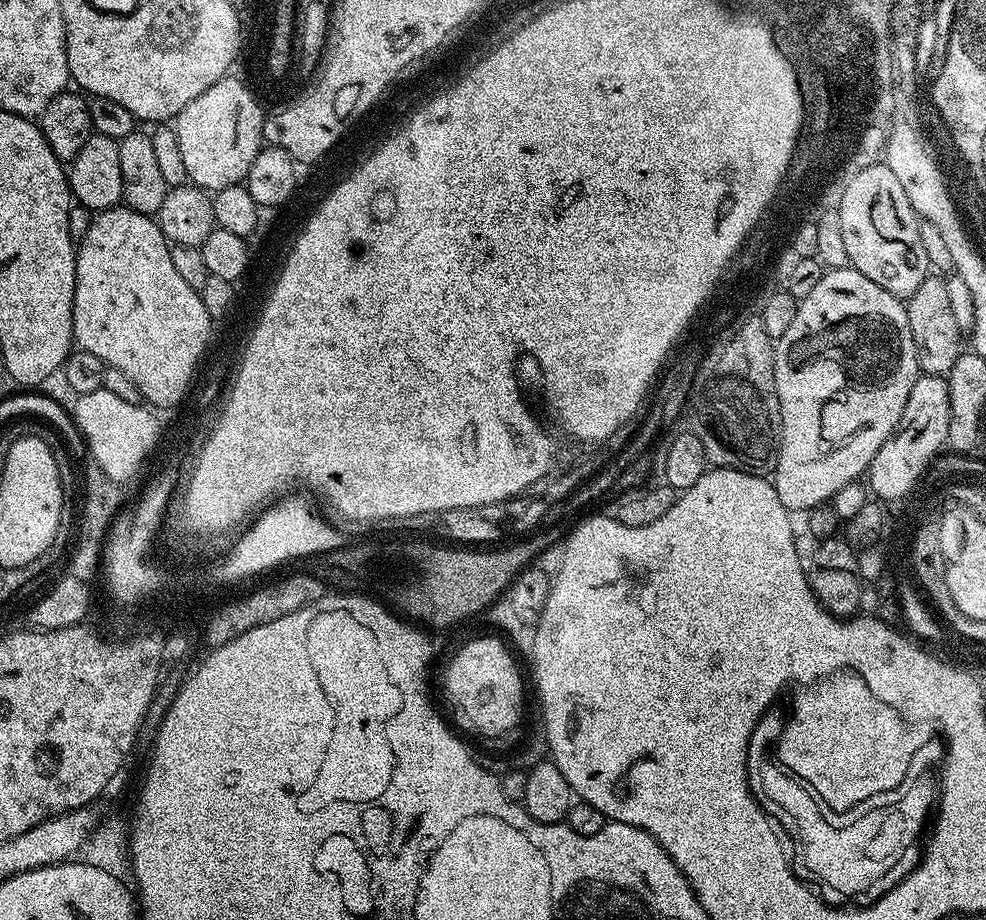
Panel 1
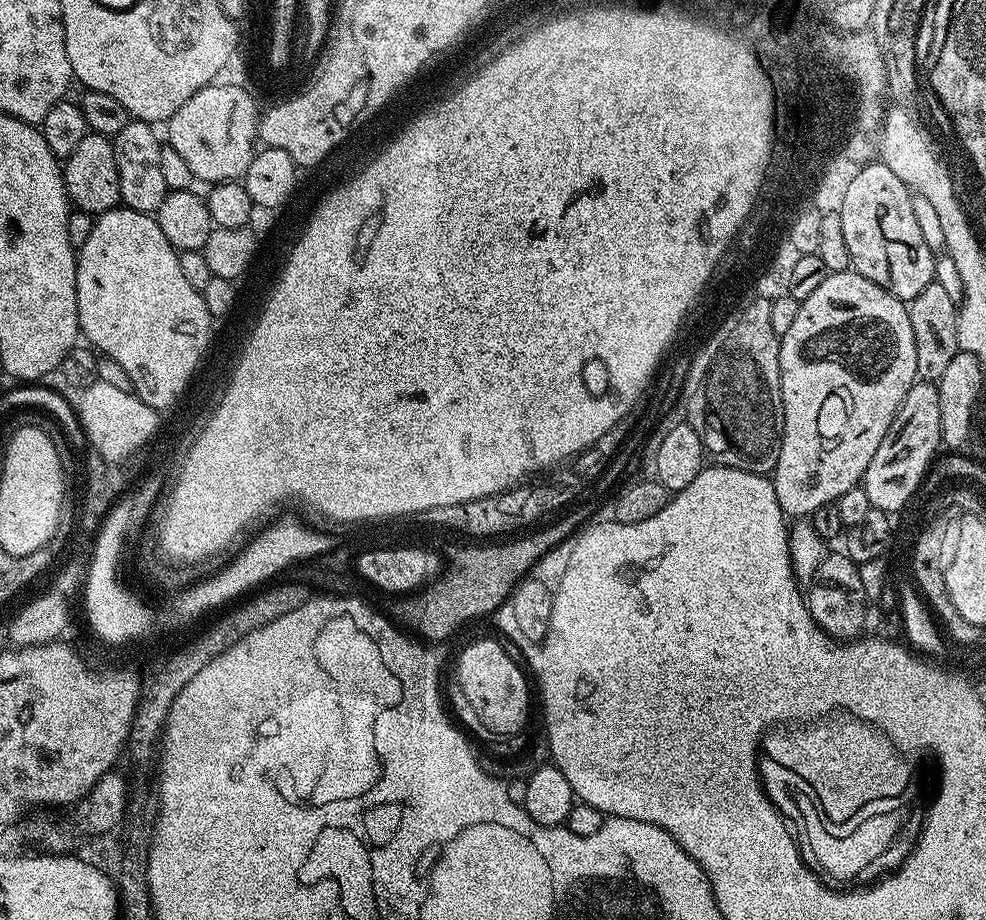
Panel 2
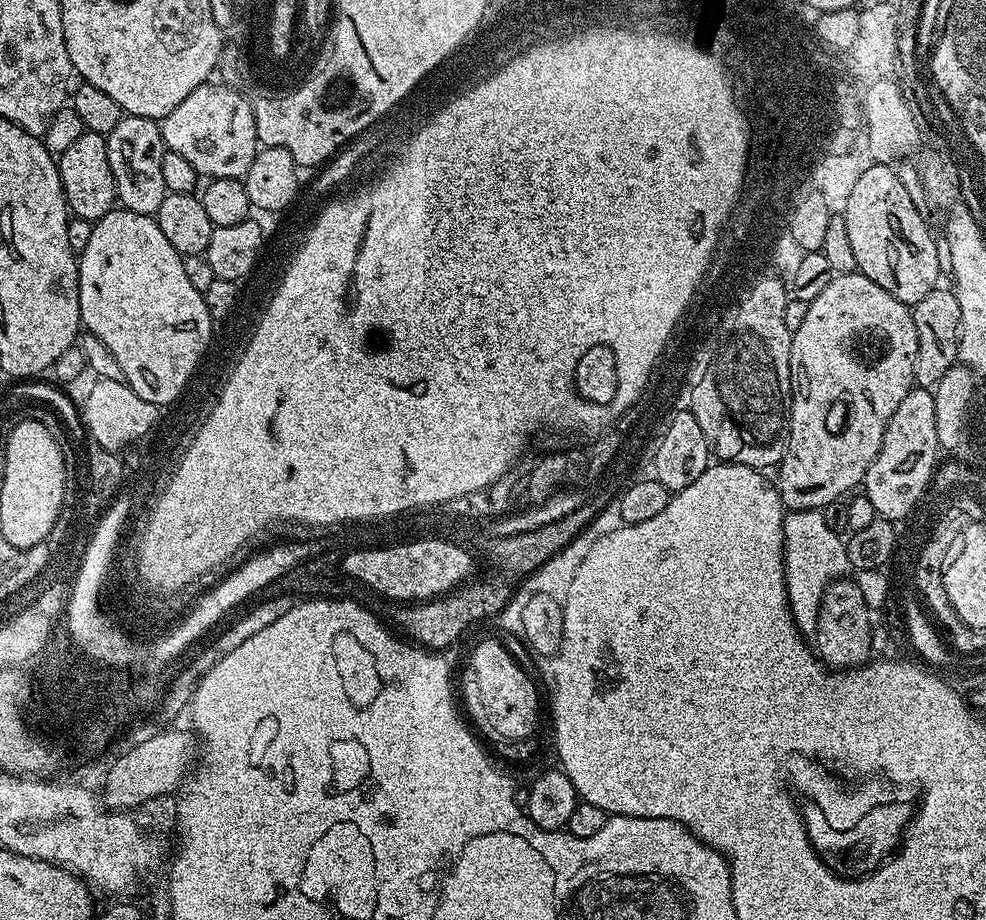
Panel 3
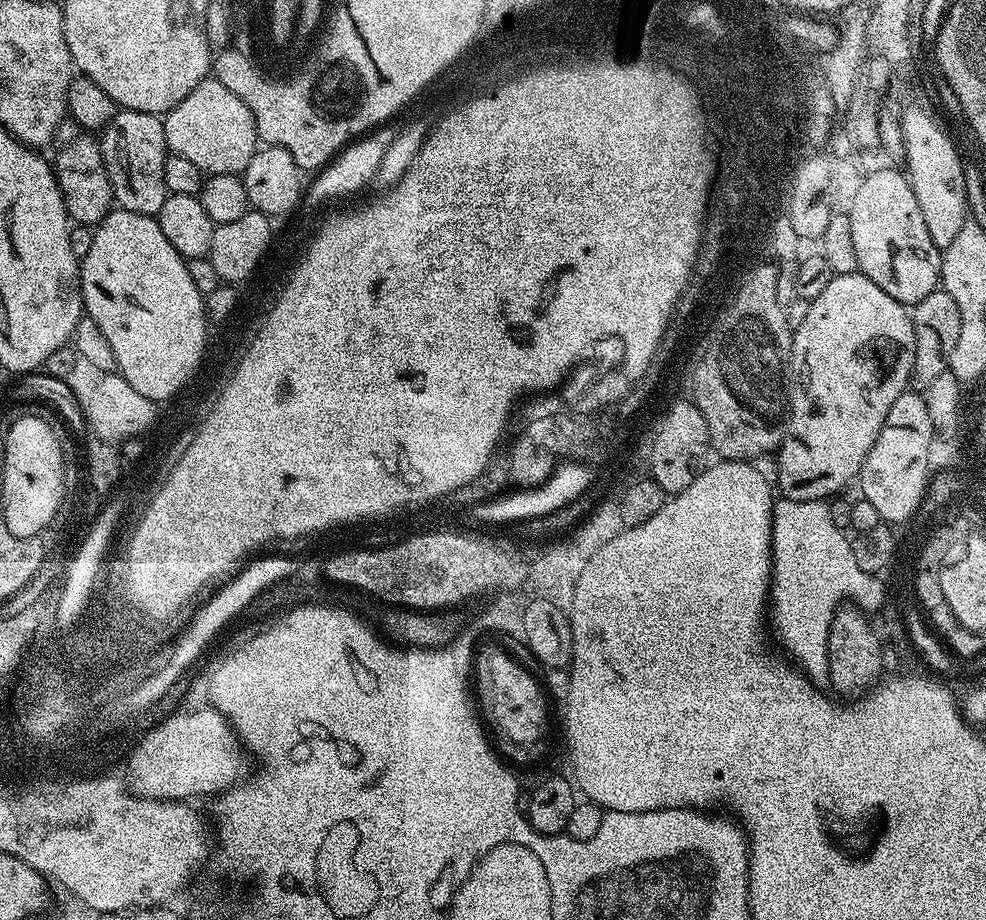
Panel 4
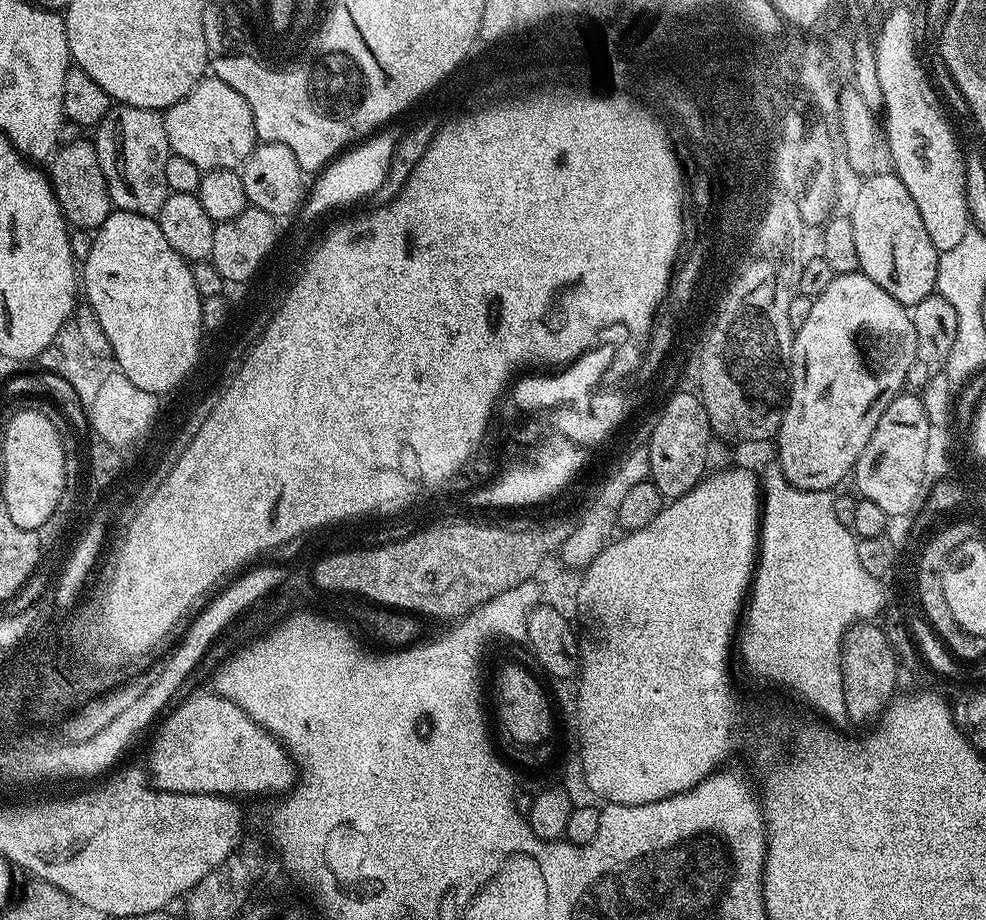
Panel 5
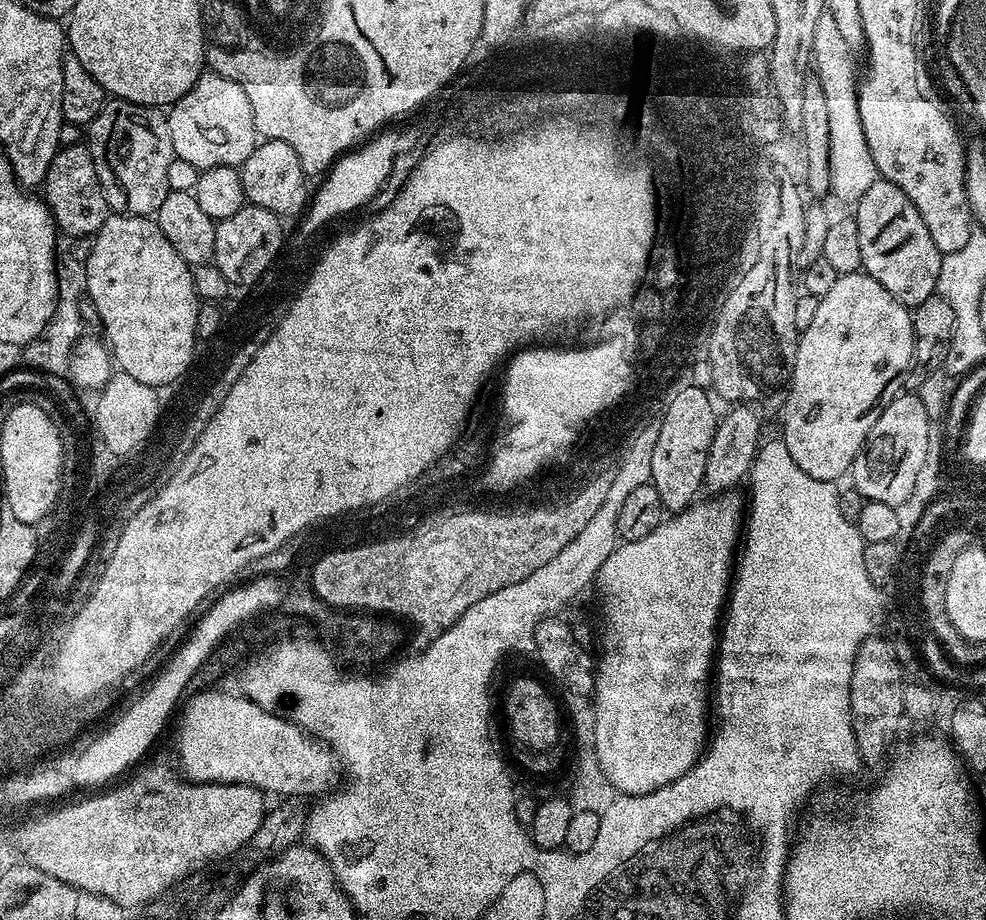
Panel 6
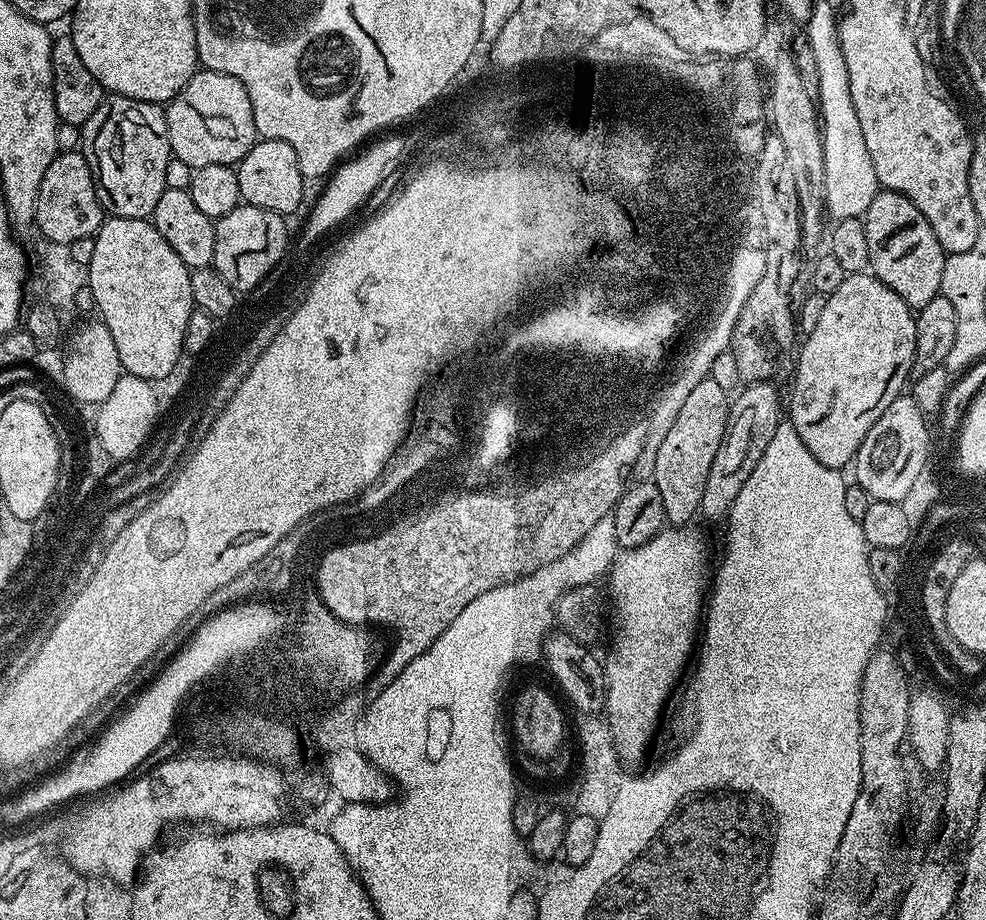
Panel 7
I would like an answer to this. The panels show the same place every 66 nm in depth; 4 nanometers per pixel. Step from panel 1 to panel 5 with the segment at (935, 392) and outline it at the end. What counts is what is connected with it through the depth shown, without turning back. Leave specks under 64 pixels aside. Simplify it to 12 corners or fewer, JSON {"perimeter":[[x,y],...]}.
{"perimeter":[[919,395],[886,406],[854,469],[888,517],[924,487],[929,424]]}

